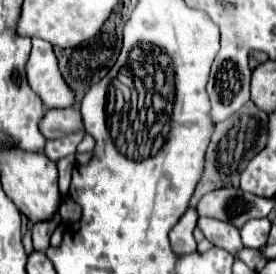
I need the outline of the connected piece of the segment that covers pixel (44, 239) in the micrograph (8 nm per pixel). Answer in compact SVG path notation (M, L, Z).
M56 213L52 219L48 221L38 221L34 227L32 227L32 239L34 239L34 249L40 249L40 251L46 251L48 245L50 245L50 235L52 231L60 225L60 215Z

